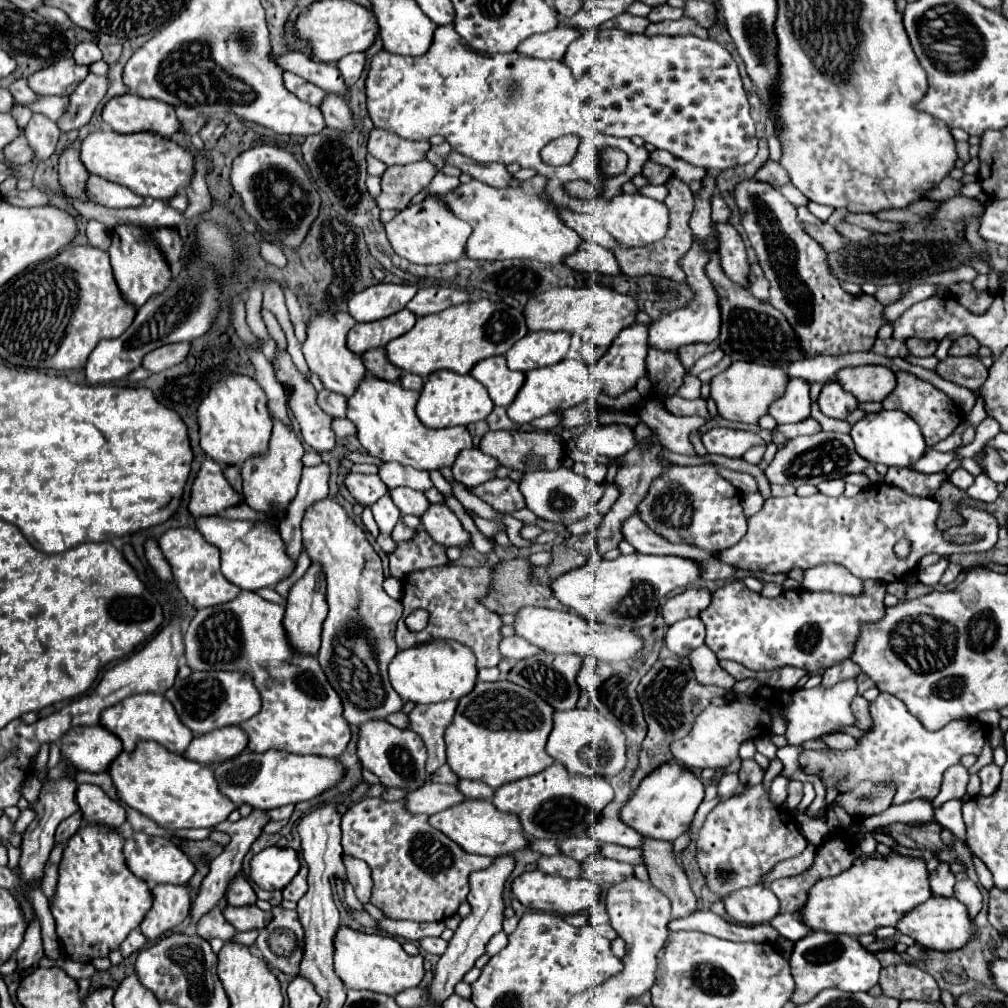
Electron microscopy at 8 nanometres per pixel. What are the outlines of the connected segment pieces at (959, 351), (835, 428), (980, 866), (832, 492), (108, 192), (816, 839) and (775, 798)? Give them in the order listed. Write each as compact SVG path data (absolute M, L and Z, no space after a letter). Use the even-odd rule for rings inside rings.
M964 336L964 338L960 338L960 340L956 340L952 344L950 356L974 356L974 358L980 358L978 356L978 348L980 348L980 344L974 338Z
M812 402L812 418L820 422L820 426L822 426L824 432L844 432L844 434L850 434L852 424L824 416L824 414L820 412L820 408L818 408L818 402Z
M973 854L971 855L980 883L982 883L986 890L990 890L990 888L994 885L991 872L980 859L976 858Z
M826 480L818 484L818 492L826 496L840 496L844 492L844 480Z
M100 176L88 178L88 192L94 202L108 206L108 208L128 208L128 206L136 208L144 202L142 196L136 196L128 188L124 188L120 184L112 184Z
M802 814L798 820L800 820L802 836L810 844L818 846L820 842L824 842L830 836L830 830L828 830L828 824L826 824L824 816L806 816L806 814Z
M776 776L769 789L770 799L777 805L784 805L788 796L788 778L786 776Z

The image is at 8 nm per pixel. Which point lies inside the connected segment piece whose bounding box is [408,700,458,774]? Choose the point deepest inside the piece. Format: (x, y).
(429, 722)

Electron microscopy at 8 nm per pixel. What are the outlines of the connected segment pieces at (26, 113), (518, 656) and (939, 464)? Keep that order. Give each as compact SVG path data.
M14 106L12 108L12 116L16 118L16 124L18 124L18 128L20 128L20 132L26 128L26 124L30 122L30 118L32 118L32 112L28 110L28 108L24 108L24 106Z
M508 636L500 640L500 654L504 658L512 658L512 660L522 660L524 656L534 656L540 652L540 648L532 646L530 642L526 642L524 638L518 636Z
M958 448L950 450L950 452L936 452L936 450L928 450L916 464L914 470L922 472L922 474L934 474L934 472L942 472L952 460L956 460Z

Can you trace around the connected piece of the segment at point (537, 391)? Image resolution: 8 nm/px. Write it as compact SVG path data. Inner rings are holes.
M564 358L560 364L554 364L552 368L540 368L526 372L526 382L514 402L506 408L508 418L518 424L526 424L534 418L540 418L550 412L560 412L572 406L578 406L586 402L588 398L588 388L590 388L590 376L588 376L588 366L580 360L574 358Z

